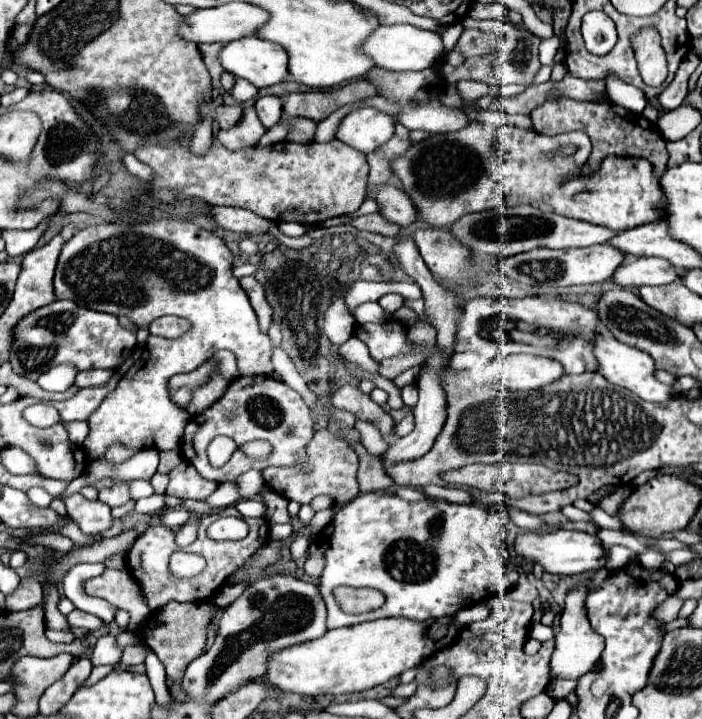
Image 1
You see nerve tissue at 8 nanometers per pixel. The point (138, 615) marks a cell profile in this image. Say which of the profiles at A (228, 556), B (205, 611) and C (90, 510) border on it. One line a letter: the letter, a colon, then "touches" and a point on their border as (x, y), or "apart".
A: touches (133, 577)
B: touches (144, 620)
C: apart

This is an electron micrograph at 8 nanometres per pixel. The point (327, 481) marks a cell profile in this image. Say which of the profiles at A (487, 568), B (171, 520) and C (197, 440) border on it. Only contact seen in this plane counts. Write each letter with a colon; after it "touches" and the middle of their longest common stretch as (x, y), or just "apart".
A: touches (349, 501)
B: apart
C: touches (275, 466)

